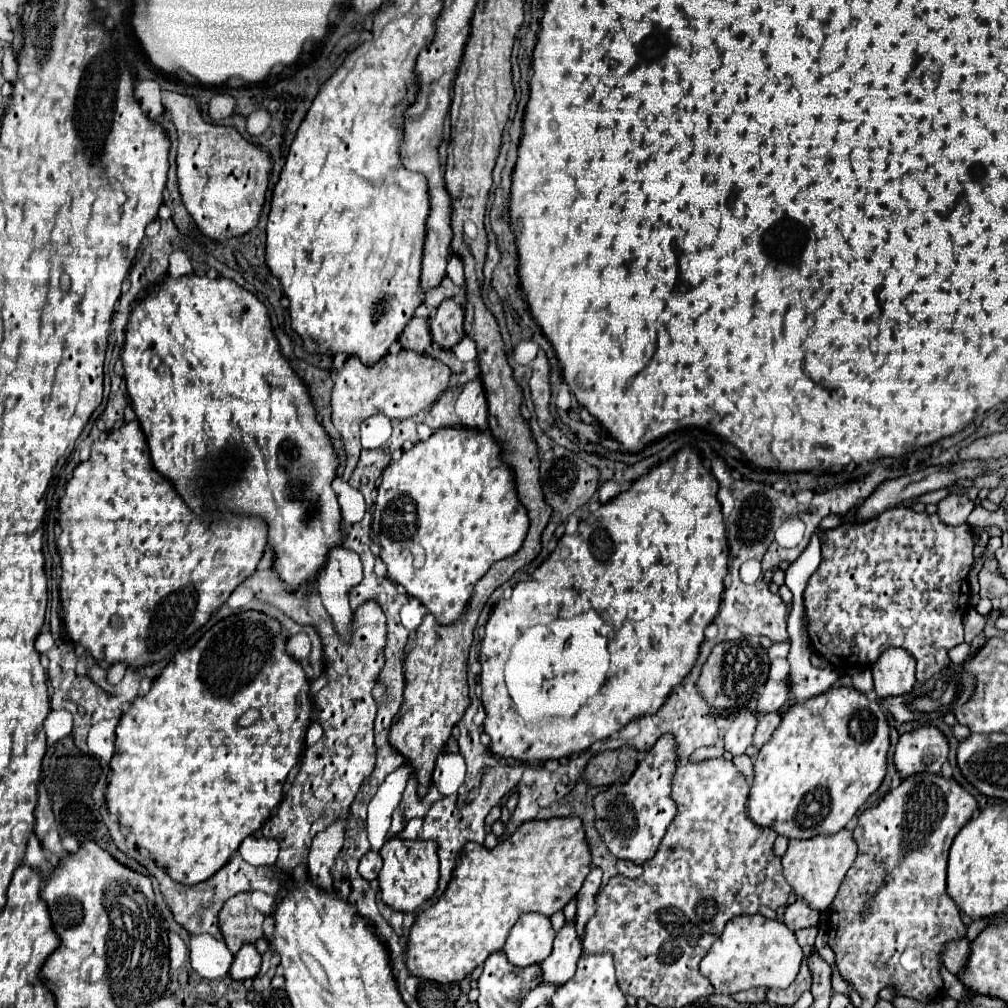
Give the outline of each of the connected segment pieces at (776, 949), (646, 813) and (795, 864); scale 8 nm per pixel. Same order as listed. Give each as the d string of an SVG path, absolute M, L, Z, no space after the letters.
M739 915L725 925L723 935L713 943L711 951L701 961L701 973L711 981L715 993L733 995L751 987L775 987L787 989L803 959L803 951L795 939L795 933L777 919L765 919L763 915Z
M663 735L659 743L639 761L635 773L623 785L611 785L605 793L595 797L597 821L595 827L603 837L605 845L617 859L627 859L637 865L651 859L677 813L677 805L671 799L671 779L677 767L675 739Z
M841 829L835 835L817 835L805 841L789 841L789 847L783 855L783 875L791 885L793 893L801 897L815 911L827 911L839 891L839 885L857 857L857 847L853 843L851 831Z

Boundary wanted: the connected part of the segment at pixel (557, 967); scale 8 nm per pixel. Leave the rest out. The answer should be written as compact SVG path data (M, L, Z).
M565 923L553 943L553 953L539 965L541 983L563 985L575 975L577 959L581 957L581 941L575 933L575 923Z

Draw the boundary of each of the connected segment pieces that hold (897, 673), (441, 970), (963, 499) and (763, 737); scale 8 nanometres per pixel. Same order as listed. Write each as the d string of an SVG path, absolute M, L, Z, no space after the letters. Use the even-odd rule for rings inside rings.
M887 649L871 665L875 693L879 699L905 695L915 685L915 659L901 649Z
M553 817L553 819L543 819L543 821L527 821L523 823L511 837L507 837L505 841L501 841L501 845L493 847L493 849L485 849L483 845L479 843L467 843L463 853L461 853L461 865L453 871L453 879L447 887L447 891L441 895L441 899L429 907L427 911L423 911L413 927L411 927L411 937L409 937L409 945L407 945L407 969L417 975L417 977L423 977L423 979L429 979L429 981L435 981L435 983L455 983L455 981L461 981L465 979L477 965L485 963L485 959L495 953L495 951L501 951L507 935L509 935L509 929L517 923L517 919L523 915L523 913L541 913L541 915L547 915L551 917L553 913L561 911L575 895L577 891L581 889L585 877L589 875L591 871L591 849L589 849L589 843L587 843L587 837L585 837L585 829L583 829L583 821L581 817Z
M955 491L947 495L943 501L939 501L937 515L947 525L961 525L961 523L967 523L967 517L973 511L973 507L975 503L969 499L965 491Z
M779 711L763 715L761 721L759 721L759 725L757 725L757 731L753 735L753 745L755 747L763 747L771 739L771 735L779 727L779 723L781 723L781 713Z

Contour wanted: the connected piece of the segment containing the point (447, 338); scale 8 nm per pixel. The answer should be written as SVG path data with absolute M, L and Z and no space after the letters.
M445 299L429 321L433 343L437 343L443 349L451 349L453 345L457 345L465 337L463 319L463 307L453 299Z

